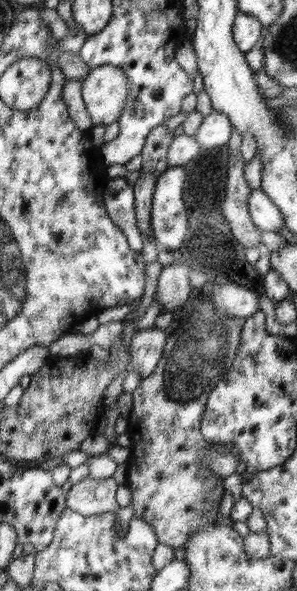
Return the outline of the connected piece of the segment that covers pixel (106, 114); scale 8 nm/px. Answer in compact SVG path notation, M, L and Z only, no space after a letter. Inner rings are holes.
M110 65L92 68L82 83L82 99L93 126L117 122L129 93L129 82L121 68Z

